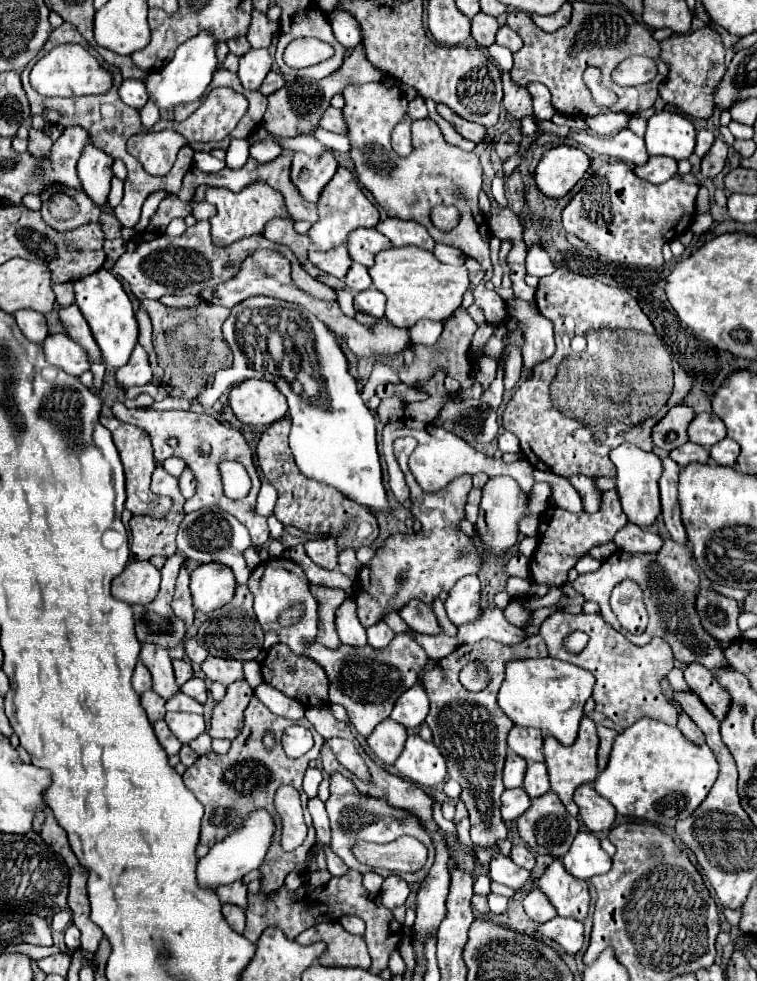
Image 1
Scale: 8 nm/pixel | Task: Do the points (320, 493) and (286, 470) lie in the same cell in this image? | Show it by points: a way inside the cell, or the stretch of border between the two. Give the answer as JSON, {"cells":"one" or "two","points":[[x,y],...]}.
{"cells":"one","points":[[304,483]]}

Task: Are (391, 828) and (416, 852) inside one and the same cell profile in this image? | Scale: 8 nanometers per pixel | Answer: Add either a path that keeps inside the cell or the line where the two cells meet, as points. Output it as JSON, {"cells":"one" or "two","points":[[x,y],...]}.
{"cells":"two","points":[[394,840],[408,835],[417,838],[426,846],[428,851],[426,865],[419,872],[412,874]]}

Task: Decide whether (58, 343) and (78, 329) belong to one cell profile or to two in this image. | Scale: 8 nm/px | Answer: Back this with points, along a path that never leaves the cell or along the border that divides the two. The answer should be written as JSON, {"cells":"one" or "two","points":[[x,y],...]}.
{"cells":"two","points":[[63,331],[74,342],[77,342],[84,348],[88,353],[91,363]]}

